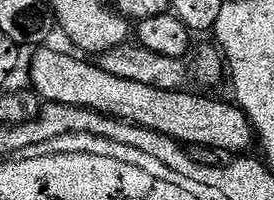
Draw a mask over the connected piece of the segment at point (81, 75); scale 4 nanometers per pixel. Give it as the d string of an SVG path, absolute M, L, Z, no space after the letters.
M42 45L37 48L34 52L38 51L34 55L34 60L30 63L30 83L29 86L34 90L34 92L43 99L46 103L59 103L60 105L64 105L65 107L82 107L85 111L95 111L96 113L100 113L103 116L107 116L111 119L119 119L125 123L134 123L136 126L146 127L149 130L154 130L156 133L163 134L164 137L174 139L175 143L179 145L185 145L187 148L192 145L200 145L203 149L209 149L210 147L214 151L238 151L234 153L246 153L250 146L256 143L256 132L253 124L250 123L249 117L241 110L241 108L235 105L233 102L225 103L222 99L209 99L206 95L193 95L190 89L185 91L169 91L168 89L156 89L152 85L139 85L137 81L124 81L124 77L116 77L112 73L108 73L104 70L101 65L97 62L94 63L85 63L82 58L77 54L69 55L66 51L57 51L56 48L50 47L51 45Z

